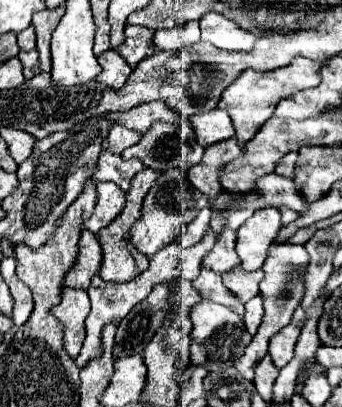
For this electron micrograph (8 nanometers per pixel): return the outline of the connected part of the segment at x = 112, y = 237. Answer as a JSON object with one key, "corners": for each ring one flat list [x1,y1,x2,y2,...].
{"corners":[[146,168,144,172,140,172,140,174,136,174,134,176,134,180,132,180,132,188,130,188,130,192,126,194,126,198,128,198,128,202,126,202,126,208,122,210,122,214,110,224,110,226,106,226,106,228,102,228,96,236,98,236,98,242,100,242,100,246,102,246,102,250,104,250,104,262,102,262,102,268,100,268,100,278,102,280,106,280,106,282,128,282,128,280,132,280,134,276,138,276,140,272,144,272,146,268,148,268,148,258,146,256,142,256,132,244,130,244,130,228,134,226,134,222,138,222,138,216,142,216,140,214,140,210,142,210,142,200,146,198,146,192,152,188,152,184,154,184,154,180,158,180,158,172,156,170,150,170,150,168]]}

